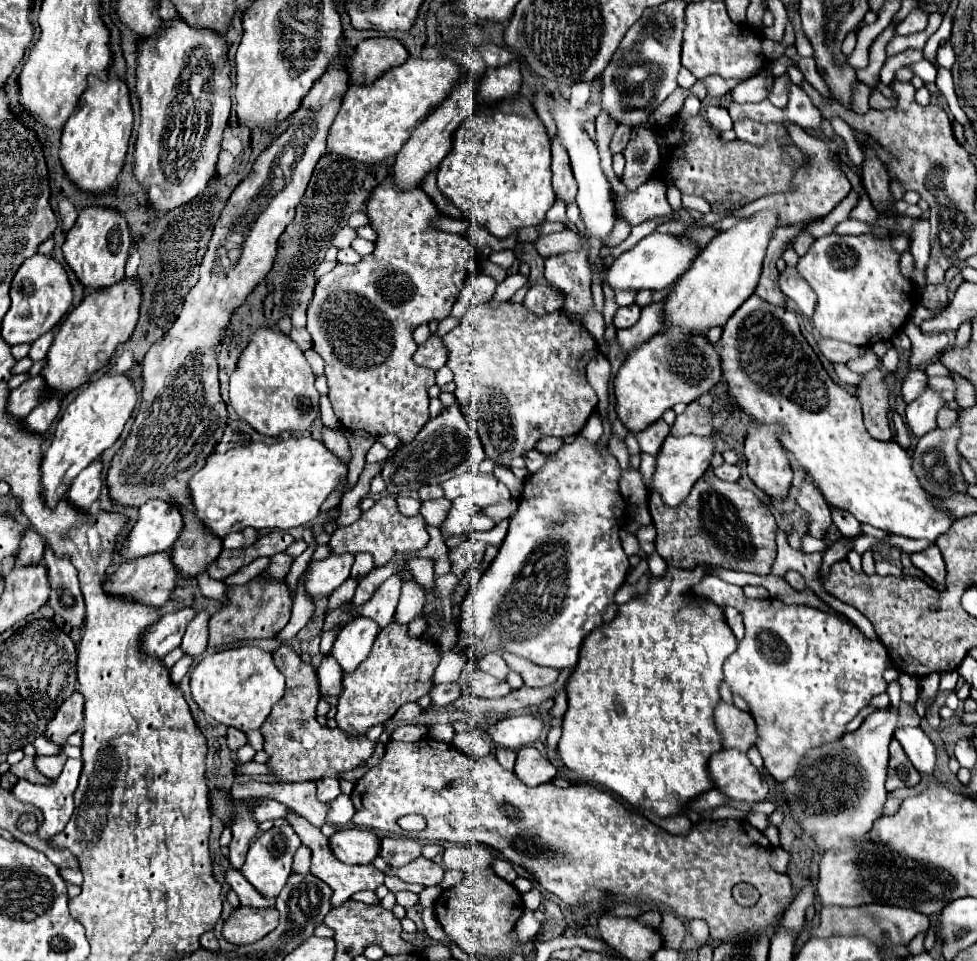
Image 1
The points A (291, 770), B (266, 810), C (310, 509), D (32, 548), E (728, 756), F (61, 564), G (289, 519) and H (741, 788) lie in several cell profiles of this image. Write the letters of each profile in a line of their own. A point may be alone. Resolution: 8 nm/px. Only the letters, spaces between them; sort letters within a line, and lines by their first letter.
A
B
C G
D
E H
F

